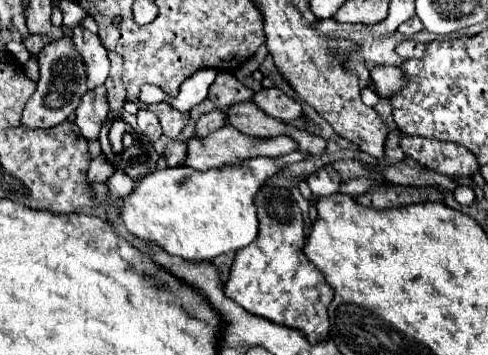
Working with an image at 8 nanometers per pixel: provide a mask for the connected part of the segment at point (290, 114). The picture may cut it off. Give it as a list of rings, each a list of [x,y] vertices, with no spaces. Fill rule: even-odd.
[[[278,87],[260,89],[254,95],[254,103],[270,117],[280,121],[292,121],[302,117],[302,107],[296,99],[288,97],[286,93],[278,93]]]

